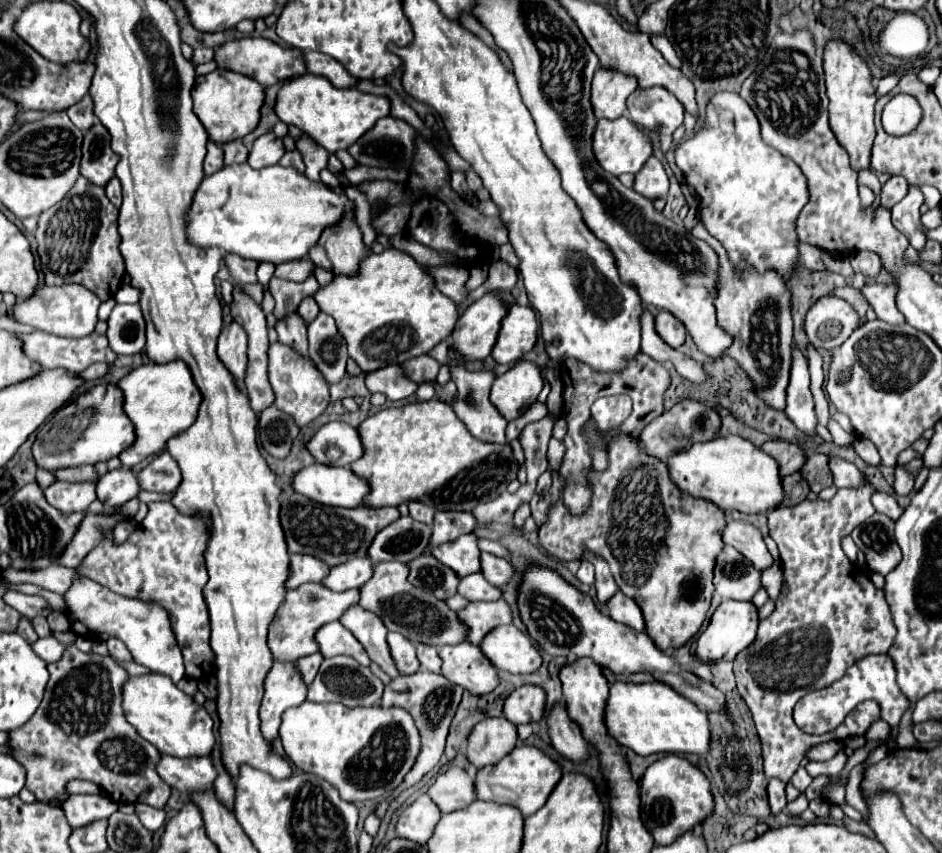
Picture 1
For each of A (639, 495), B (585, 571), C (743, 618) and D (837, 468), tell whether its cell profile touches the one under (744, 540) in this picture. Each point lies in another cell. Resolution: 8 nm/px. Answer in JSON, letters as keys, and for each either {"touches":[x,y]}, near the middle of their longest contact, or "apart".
{"A":{"touches":[721,534]},"B":"apart","C":"apart","D":"apart"}

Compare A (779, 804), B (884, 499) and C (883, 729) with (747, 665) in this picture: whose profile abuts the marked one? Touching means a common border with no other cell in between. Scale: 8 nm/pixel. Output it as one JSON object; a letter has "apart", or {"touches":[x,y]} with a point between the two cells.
{"A":{"touches":[777,779]},"B":{"touches":[872,502]},"C":{"touches":[871,725]}}

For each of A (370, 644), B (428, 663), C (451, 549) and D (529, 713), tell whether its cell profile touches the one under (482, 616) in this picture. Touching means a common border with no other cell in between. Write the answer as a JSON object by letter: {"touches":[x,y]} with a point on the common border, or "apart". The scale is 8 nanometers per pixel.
{"A":"apart","B":"apart","C":"apart","D":"apart"}

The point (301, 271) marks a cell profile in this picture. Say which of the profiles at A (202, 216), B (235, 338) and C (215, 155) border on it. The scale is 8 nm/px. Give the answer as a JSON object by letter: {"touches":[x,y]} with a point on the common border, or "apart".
{"A":{"touches":[291,259]},"B":"apart","C":"apart"}

